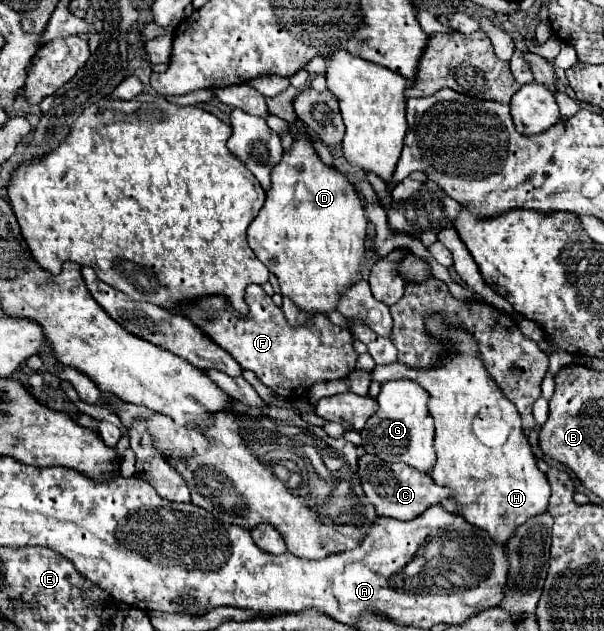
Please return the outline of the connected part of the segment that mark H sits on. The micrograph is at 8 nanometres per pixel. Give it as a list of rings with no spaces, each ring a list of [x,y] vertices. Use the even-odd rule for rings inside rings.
[[[434,314],[426,318],[426,329],[434,333],[434,337],[450,337],[450,341],[458,341],[462,349],[454,357],[446,357],[438,369],[426,369],[422,373],[420,369],[406,369],[402,363],[392,363],[386,367],[374,367],[372,371],[372,381],[396,381],[396,379],[410,379],[422,385],[430,393],[428,401],[428,411],[434,417],[436,425],[436,439],[434,439],[434,451],[436,451],[436,463],[432,469],[432,479],[436,485],[446,485],[450,487],[456,495],[454,501],[460,503],[460,515],[470,521],[472,525],[486,529],[488,535],[496,543],[506,543],[510,539],[510,533],[516,531],[518,525],[522,525],[526,519],[542,513],[548,507],[550,499],[550,483],[546,475],[538,469],[536,459],[532,455],[532,449],[528,445],[526,435],[522,433],[522,419],[518,409],[514,407],[512,401],[508,401],[494,385],[494,379],[488,377],[482,359],[479,357],[478,347],[470,334],[460,325],[448,325],[441,315]]]

